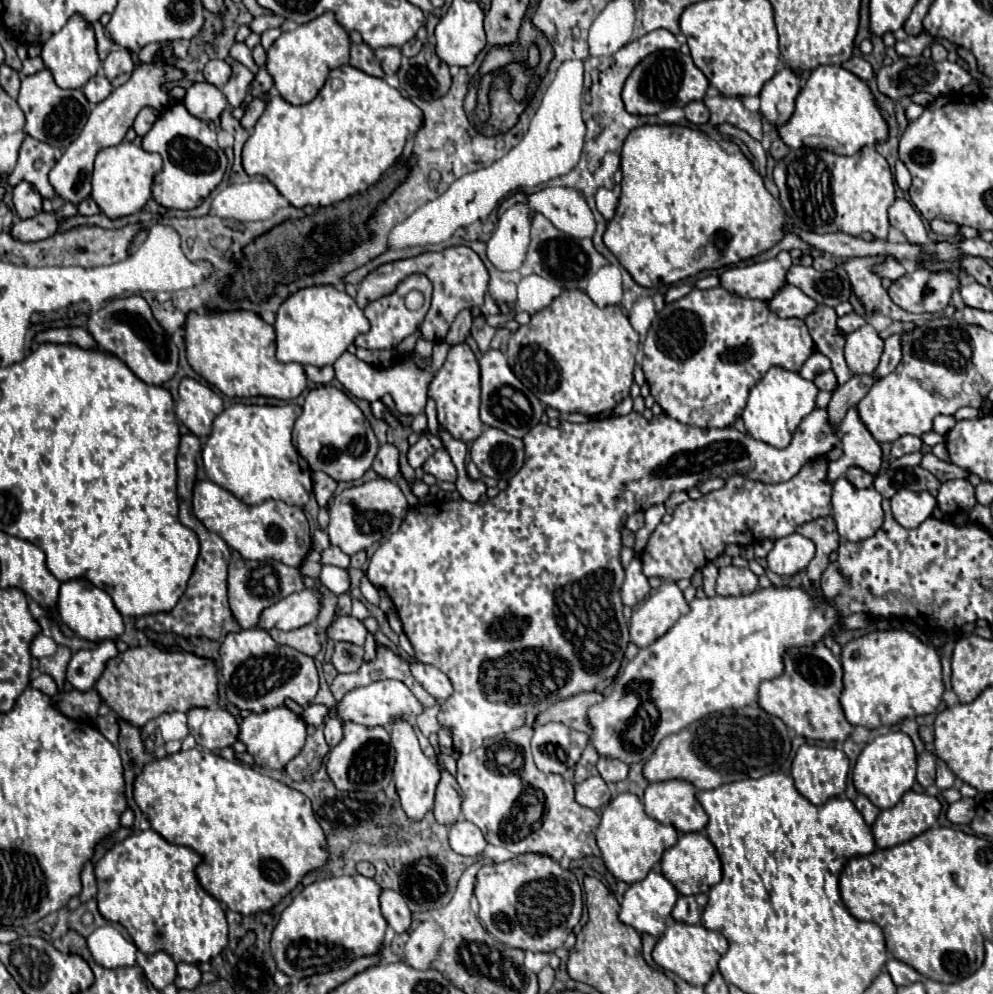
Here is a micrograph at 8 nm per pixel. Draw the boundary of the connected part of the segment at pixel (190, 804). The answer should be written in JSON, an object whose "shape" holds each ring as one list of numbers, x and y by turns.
{"shape":[[198,749,178,751,144,765,134,781,134,801,158,835,170,843,190,847,202,857,202,863,196,867,202,889,230,911,242,915,274,907,308,871,328,861,324,833,312,813,308,797,254,767,228,761,212,751,202,751,202,755]]}

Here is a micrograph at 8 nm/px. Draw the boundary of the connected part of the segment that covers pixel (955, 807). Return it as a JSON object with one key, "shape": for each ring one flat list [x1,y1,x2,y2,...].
{"shape":[[962,797,960,801,952,803,946,811,946,817,948,821,960,825,960,823,970,823,972,817,974,817,974,799,966,799]]}

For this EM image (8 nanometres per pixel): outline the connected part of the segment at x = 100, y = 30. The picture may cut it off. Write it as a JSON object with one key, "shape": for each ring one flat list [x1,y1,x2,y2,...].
{"shape":[[97,21,93,24,96,43,97,43,97,52,100,55,100,59,106,59,110,49,112,49,112,41,106,37,104,27,100,25,100,22]]}

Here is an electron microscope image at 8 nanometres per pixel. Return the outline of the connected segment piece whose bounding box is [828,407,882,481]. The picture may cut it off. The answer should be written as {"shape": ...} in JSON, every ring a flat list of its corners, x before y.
{"shape":[[854,407,842,419,838,433,842,433,840,437,842,455,828,467,828,477,836,481,852,465,862,467,864,471,876,475,882,467,882,449,880,443,866,429,866,425,860,421]]}

